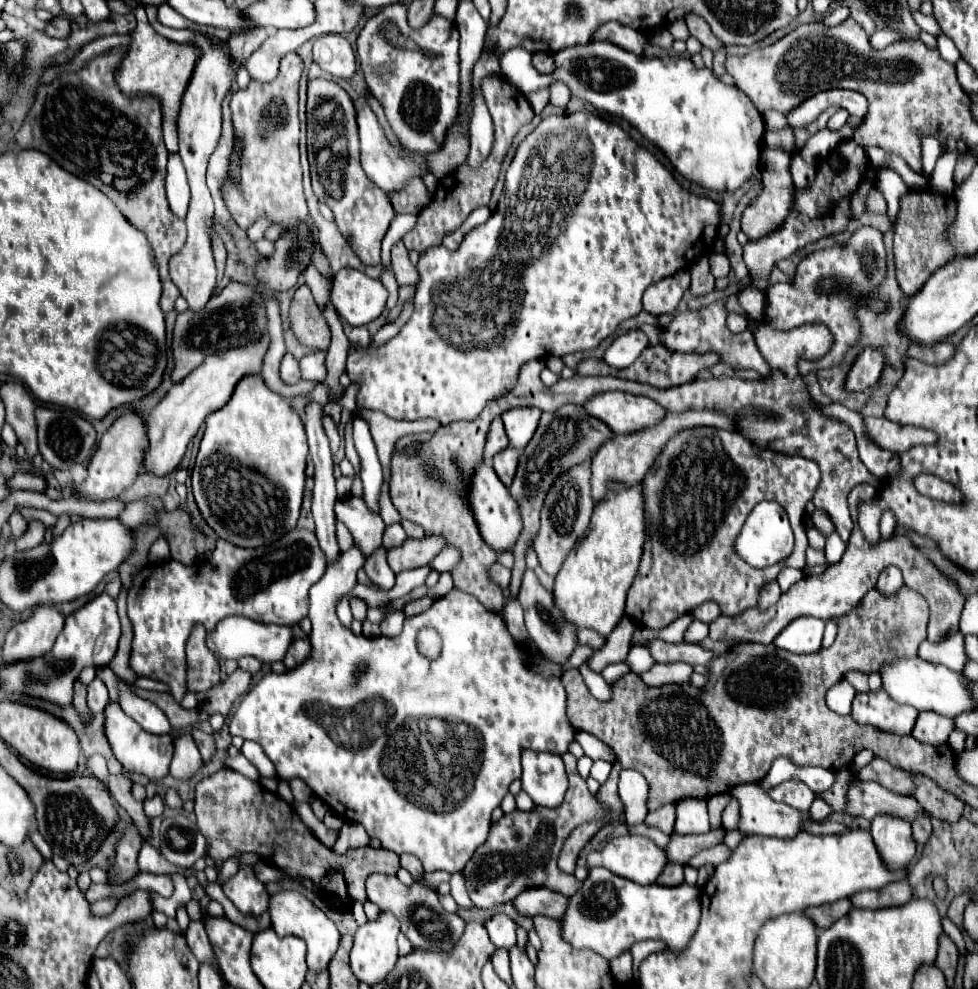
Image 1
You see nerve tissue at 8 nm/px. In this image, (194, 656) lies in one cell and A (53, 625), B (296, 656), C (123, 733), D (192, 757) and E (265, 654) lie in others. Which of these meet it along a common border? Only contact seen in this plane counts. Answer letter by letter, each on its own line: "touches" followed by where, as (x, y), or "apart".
A: apart
B: apart
C: apart
D: apart
E: touches (208, 648)

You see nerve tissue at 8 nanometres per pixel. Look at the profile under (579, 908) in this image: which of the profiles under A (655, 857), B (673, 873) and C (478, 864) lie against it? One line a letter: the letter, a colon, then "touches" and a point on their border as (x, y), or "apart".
A: touches (622, 877)
B: touches (668, 885)
C: touches (577, 891)

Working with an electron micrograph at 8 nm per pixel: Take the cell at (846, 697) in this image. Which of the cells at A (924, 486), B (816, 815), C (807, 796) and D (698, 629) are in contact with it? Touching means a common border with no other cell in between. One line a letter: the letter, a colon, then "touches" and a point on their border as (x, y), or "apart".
A: apart
B: apart
C: apart
D: apart

